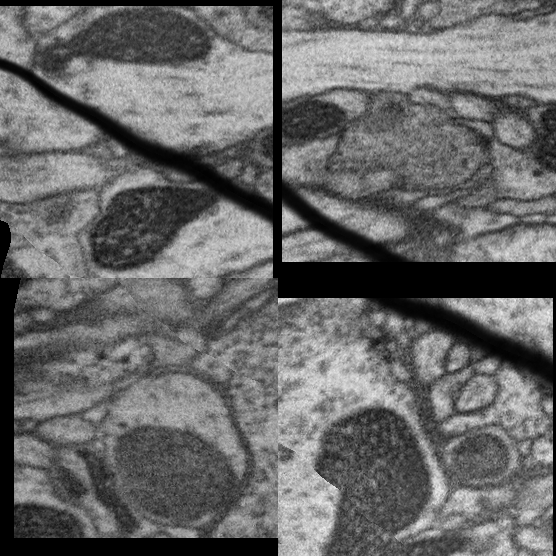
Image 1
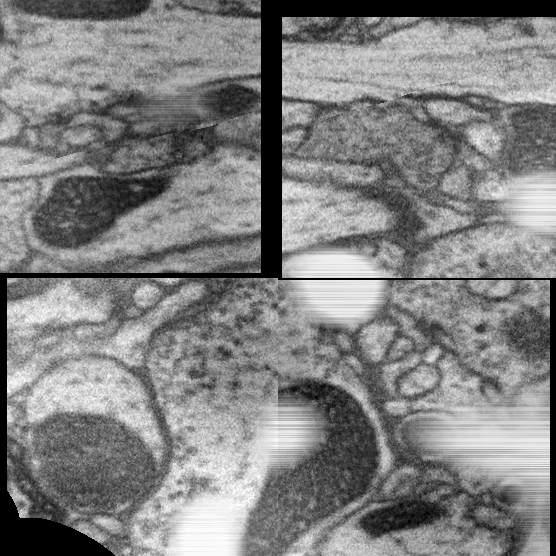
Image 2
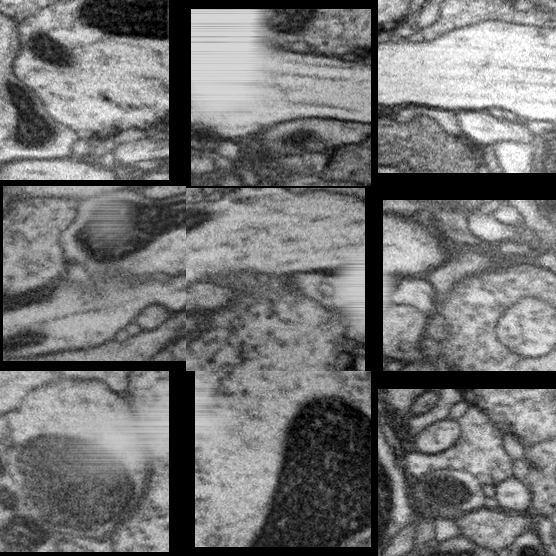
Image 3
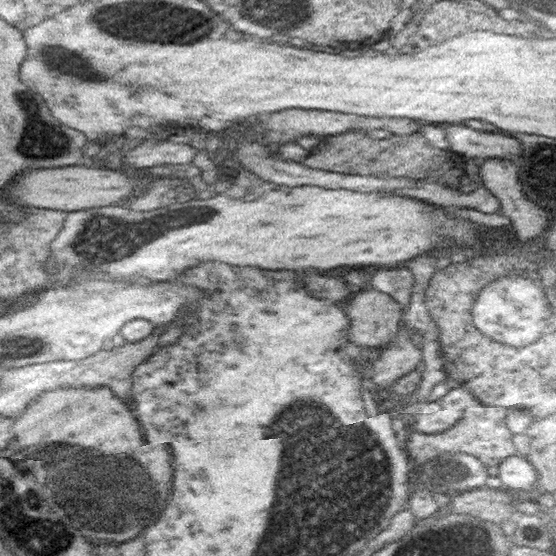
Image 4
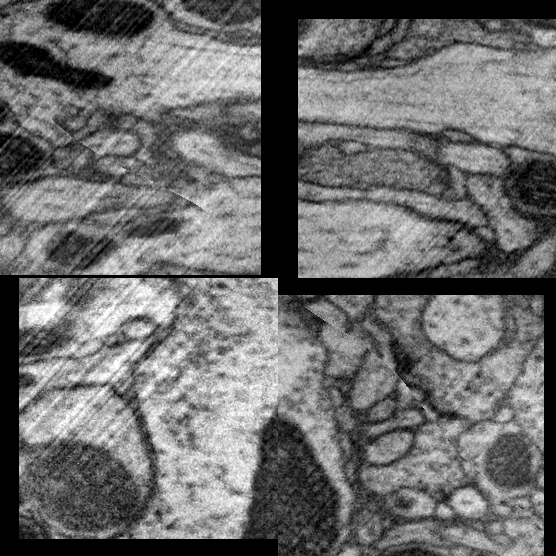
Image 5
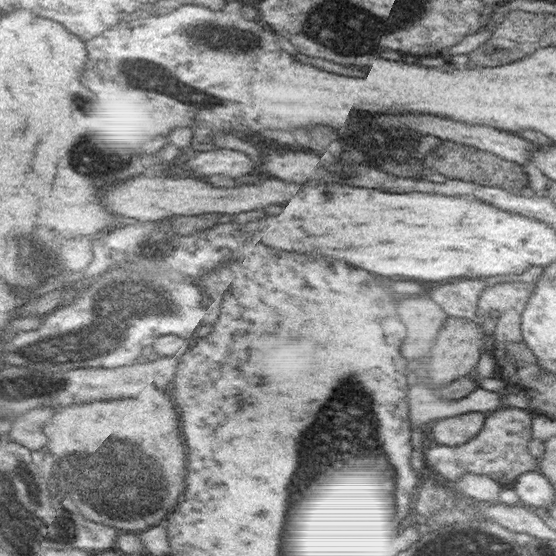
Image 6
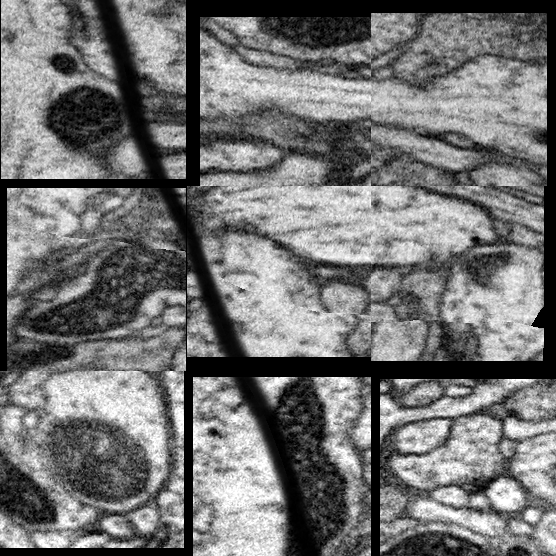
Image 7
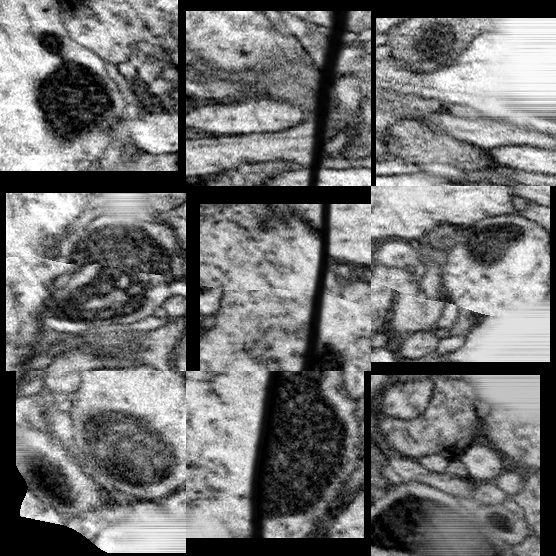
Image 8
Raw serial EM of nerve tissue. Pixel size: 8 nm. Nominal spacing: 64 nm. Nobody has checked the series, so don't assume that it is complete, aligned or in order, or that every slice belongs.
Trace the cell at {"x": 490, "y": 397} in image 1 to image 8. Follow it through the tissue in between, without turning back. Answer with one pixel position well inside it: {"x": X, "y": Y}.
{"x": 409, "y": 400}

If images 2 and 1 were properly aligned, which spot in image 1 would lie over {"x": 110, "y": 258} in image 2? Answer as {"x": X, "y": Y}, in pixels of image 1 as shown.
{"x": 168, "y": 277}

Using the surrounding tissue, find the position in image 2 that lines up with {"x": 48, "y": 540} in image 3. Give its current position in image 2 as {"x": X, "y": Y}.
{"x": 69, "y": 520}

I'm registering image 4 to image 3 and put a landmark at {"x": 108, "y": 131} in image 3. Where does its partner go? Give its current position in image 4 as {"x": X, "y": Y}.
{"x": 114, "y": 138}

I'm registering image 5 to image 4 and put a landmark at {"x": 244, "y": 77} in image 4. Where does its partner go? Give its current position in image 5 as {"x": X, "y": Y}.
{"x": 189, "y": 70}

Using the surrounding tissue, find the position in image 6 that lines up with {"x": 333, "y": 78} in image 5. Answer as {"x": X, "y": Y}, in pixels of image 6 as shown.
{"x": 420, "y": 72}

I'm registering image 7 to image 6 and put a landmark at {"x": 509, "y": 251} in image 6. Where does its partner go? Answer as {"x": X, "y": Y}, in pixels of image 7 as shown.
{"x": 432, "y": 237}

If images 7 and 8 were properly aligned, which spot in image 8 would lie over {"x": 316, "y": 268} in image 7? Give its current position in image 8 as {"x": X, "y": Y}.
{"x": 339, "y": 268}

